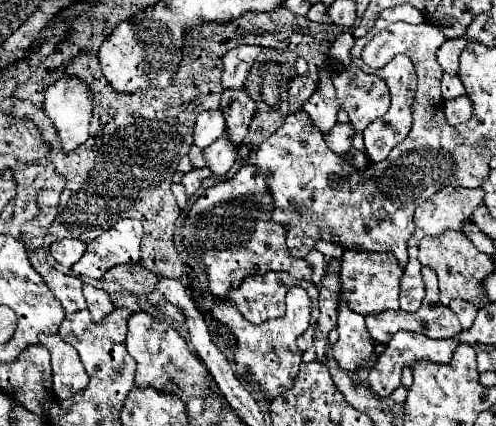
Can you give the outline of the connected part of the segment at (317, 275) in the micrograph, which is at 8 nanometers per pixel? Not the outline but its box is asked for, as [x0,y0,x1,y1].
[305,250,327,286]

